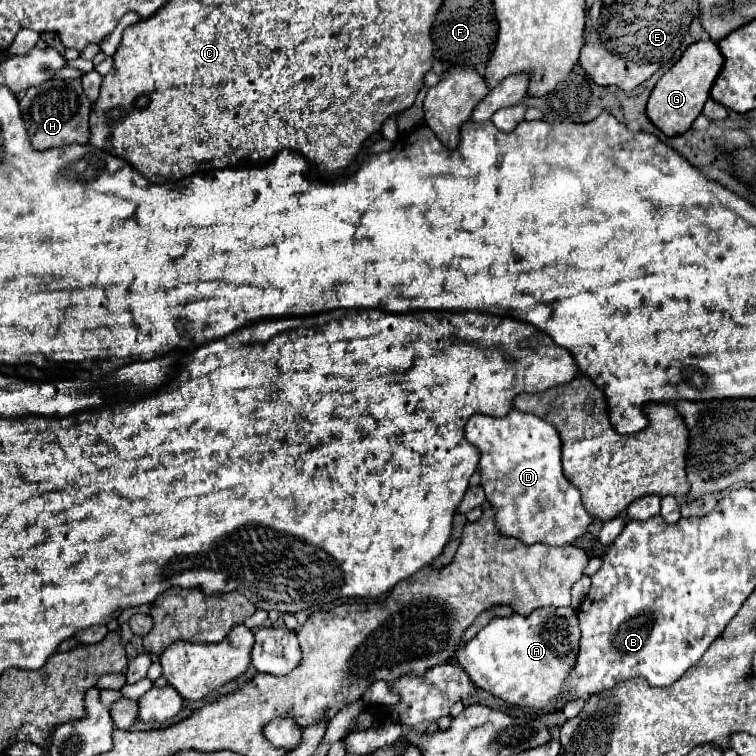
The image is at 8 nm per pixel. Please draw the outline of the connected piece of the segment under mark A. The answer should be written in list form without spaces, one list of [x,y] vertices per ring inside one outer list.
[[[544,607],[528,617],[494,617],[458,653],[456,661],[478,689],[492,693],[512,705],[546,707],[558,701],[558,693],[578,653],[580,629],[572,607]]]

